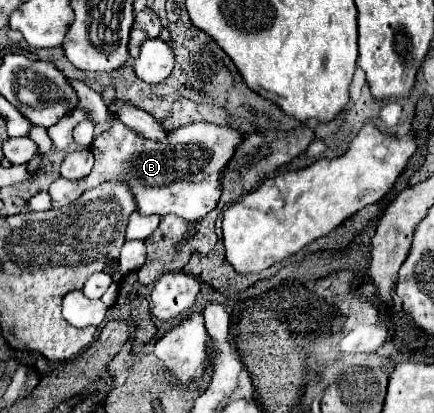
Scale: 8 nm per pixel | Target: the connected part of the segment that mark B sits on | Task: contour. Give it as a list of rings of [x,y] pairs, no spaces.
[[[114,120],[112,128],[96,136],[90,146],[90,152],[94,154],[92,172],[82,180],[58,178],[50,184],[48,192],[54,208],[62,208],[80,198],[82,192],[110,178],[122,178],[132,188],[140,214],[176,214],[196,222],[216,208],[222,196],[222,170],[240,142],[240,130],[232,126],[216,126],[212,122],[190,122],[176,130],[168,130],[164,142],[154,142]]]

